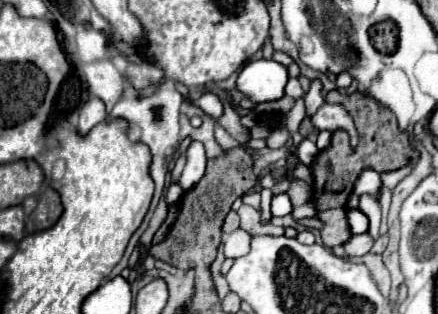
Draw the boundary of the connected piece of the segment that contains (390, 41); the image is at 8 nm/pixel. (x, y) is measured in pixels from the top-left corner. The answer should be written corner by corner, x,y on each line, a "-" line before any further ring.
380,21
370,27
372,43
376,49
384,49
384,53
394,53
398,47
398,27
394,21

